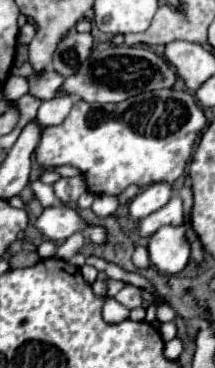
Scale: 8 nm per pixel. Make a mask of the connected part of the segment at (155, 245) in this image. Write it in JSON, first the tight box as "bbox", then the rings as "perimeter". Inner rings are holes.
{"bbox":[149,221,189,273],"perimeter":[[[183,221],[175,227],[161,227],[149,237],[149,257],[153,267],[161,273],[179,273],[189,263],[189,241],[185,237],[187,229],[189,223]]]}

